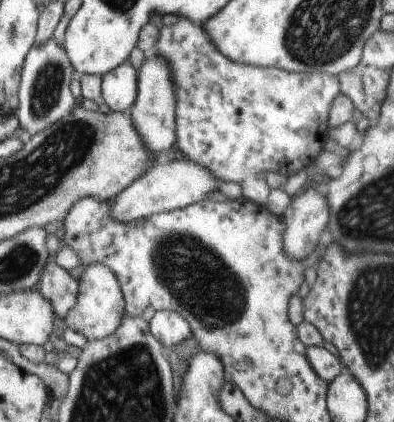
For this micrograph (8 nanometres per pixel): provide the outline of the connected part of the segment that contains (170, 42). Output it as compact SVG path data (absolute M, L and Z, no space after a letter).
M180 21L172 27L163 26L161 28L161 36L158 42L158 51L156 54L164 56L171 63L171 70L177 85L177 94L179 97L177 103L177 144L178 149L184 153L187 158L192 161L201 163L213 176L220 178L224 182L241 183L242 195L246 199L257 203L258 205L266 205L269 200L271 190L267 189L266 181L258 179L260 171L275 171L282 174L292 174L302 171L311 163L318 159L318 155L324 151L326 143L328 143L329 115L336 101L341 94L341 80L339 76L332 74L291 72L280 68L267 68L262 66L250 66L248 64L240 64L238 61L232 61L218 49L217 45L210 39L203 25L192 23L192 21Z

